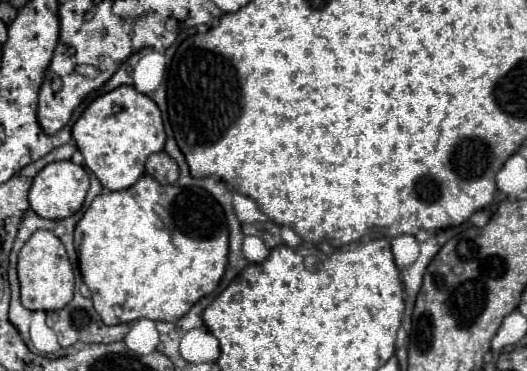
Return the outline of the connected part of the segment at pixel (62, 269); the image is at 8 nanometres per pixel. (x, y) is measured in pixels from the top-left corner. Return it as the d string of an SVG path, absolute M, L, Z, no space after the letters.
M36 231L18 255L22 305L30 311L58 311L74 297L74 273L62 241L52 231Z

